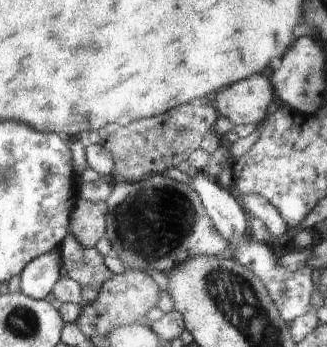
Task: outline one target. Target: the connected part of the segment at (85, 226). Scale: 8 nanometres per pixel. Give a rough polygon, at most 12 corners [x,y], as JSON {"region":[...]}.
{"region":[[78,198],[69,232],[82,247],[104,237],[108,206]]}

